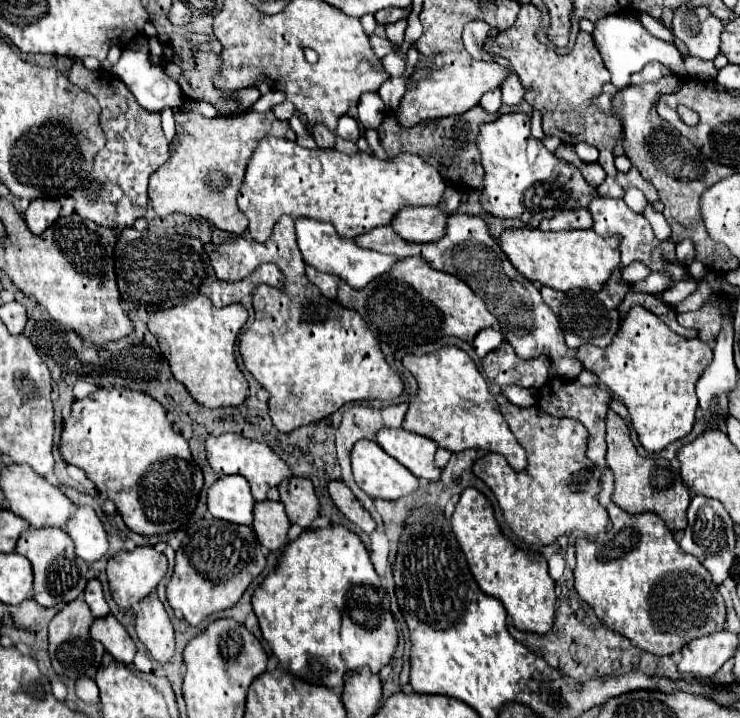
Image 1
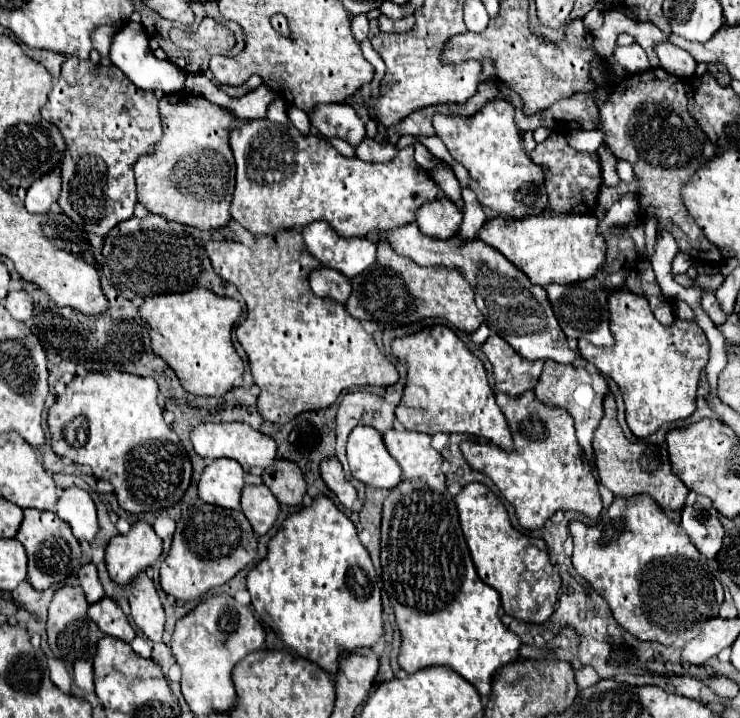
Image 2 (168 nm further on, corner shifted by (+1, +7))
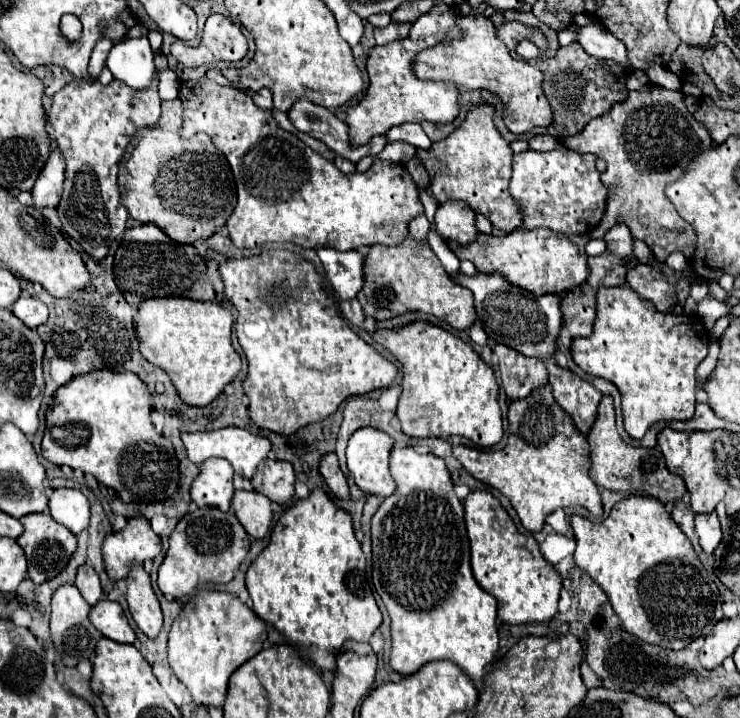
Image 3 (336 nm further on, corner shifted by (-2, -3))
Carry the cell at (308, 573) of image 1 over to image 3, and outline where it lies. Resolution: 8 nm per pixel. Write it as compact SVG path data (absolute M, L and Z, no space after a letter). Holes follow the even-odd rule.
M319 487L313 489L309 497L295 501L279 517L269 545L255 561L251 561L245 573L245 585L253 601L253 611L281 631L321 671L335 669L335 655L347 639L367 643L381 625L381 611L365 579L365 557L359 541L355 539L351 515L337 507L335 501Z

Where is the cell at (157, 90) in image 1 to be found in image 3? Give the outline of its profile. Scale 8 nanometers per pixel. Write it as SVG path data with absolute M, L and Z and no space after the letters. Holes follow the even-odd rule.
M147 37L121 39L113 45L107 57L107 67L113 77L135 87L145 89L151 85L151 77L157 71L153 65L153 51Z

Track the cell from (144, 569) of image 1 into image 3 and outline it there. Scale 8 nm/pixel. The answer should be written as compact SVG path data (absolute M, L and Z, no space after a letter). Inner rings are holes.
M131 517L121 531L113 531L103 539L105 571L113 581L125 579L133 563L143 563L161 553L161 539L145 517Z

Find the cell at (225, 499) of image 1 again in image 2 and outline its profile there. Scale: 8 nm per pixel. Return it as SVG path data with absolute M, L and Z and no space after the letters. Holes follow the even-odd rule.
M210 461L198 483L198 497L204 503L224 509L240 509L240 495L244 487L244 471L236 461Z

